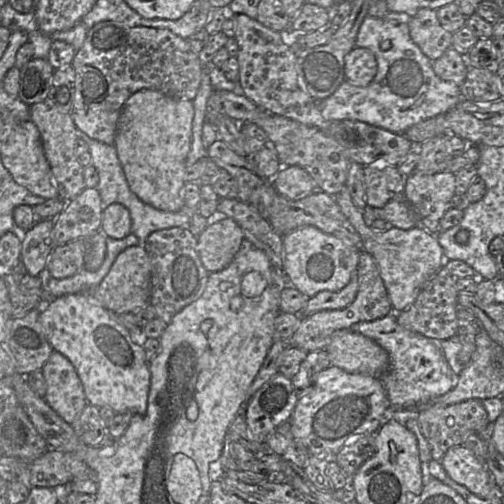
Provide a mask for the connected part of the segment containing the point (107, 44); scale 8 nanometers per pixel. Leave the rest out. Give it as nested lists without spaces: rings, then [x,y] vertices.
[[[102,21],[95,24],[92,28],[89,29],[83,46],[76,52],[76,55],[72,62],[72,66],[75,70],[75,95],[70,111],[73,122],[80,131],[85,133],[90,138],[109,145],[112,145],[115,142],[117,124],[121,111],[123,110],[124,104],[132,94],[141,89],[152,89],[174,98],[192,101],[196,97],[196,94],[200,87],[203,71],[198,54],[193,52],[186,39],[181,38],[180,36],[172,33],[170,30],[167,29],[156,29],[145,26],[130,27],[126,24],[116,21]]]

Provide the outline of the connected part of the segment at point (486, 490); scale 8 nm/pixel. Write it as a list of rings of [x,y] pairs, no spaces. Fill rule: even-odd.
[[[464,445],[449,448],[440,462],[448,476],[471,493],[484,499],[500,495],[487,466]]]

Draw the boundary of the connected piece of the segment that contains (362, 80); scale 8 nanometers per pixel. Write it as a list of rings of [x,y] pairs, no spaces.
[[[354,47],[344,59],[345,79],[357,87],[368,86],[377,72],[374,54],[367,48]]]

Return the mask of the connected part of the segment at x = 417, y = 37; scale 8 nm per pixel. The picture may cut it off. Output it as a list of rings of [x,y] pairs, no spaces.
[[[420,8],[409,19],[408,27],[412,41],[431,61],[437,60],[452,47],[453,33],[442,27],[436,10]]]

